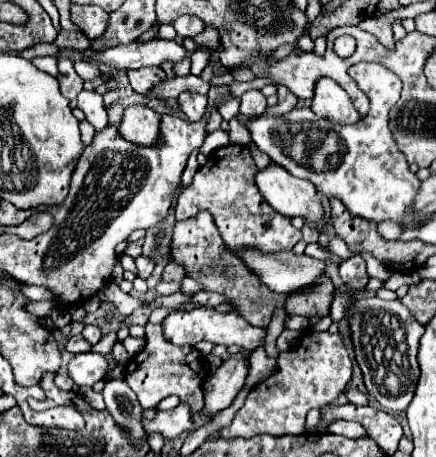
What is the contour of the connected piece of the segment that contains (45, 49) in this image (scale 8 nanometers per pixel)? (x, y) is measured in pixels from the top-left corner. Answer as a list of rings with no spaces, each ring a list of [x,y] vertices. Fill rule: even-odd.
[[[39,43],[31,48],[25,49],[19,53],[19,55],[27,60],[32,60],[35,57],[41,56],[54,56],[58,54],[59,47],[55,44]]]

